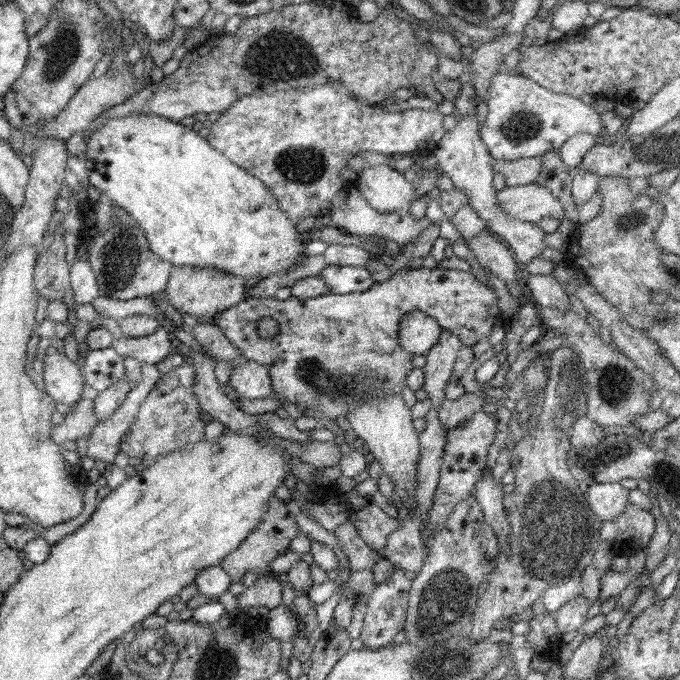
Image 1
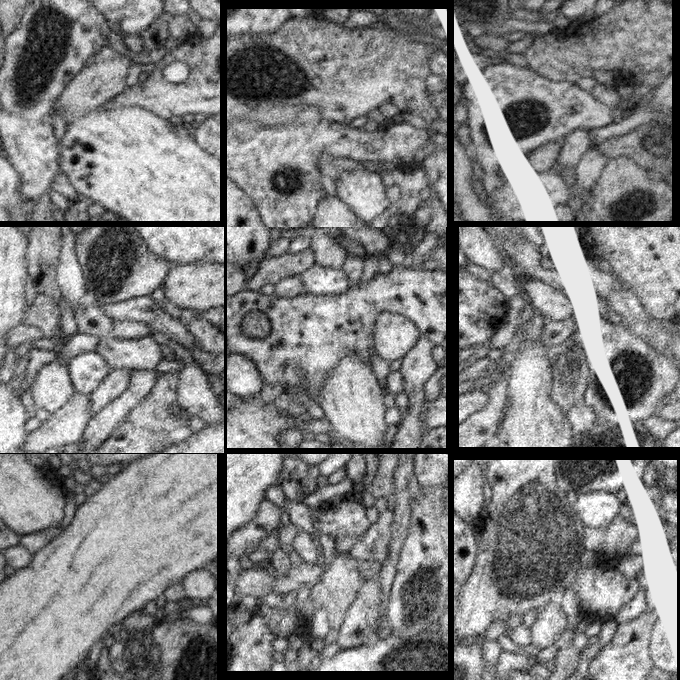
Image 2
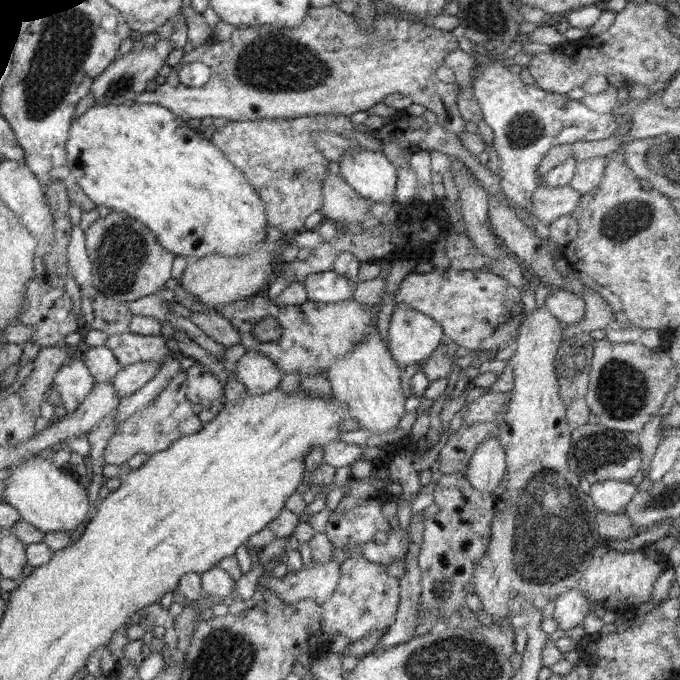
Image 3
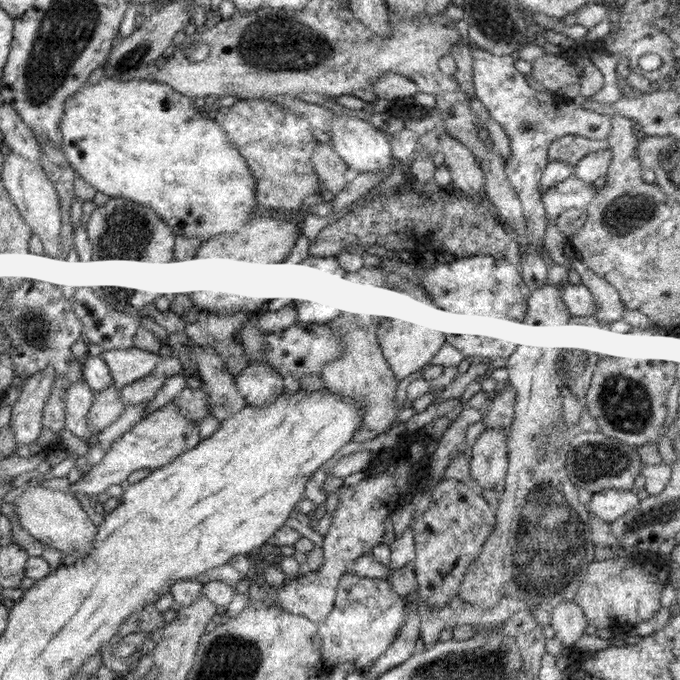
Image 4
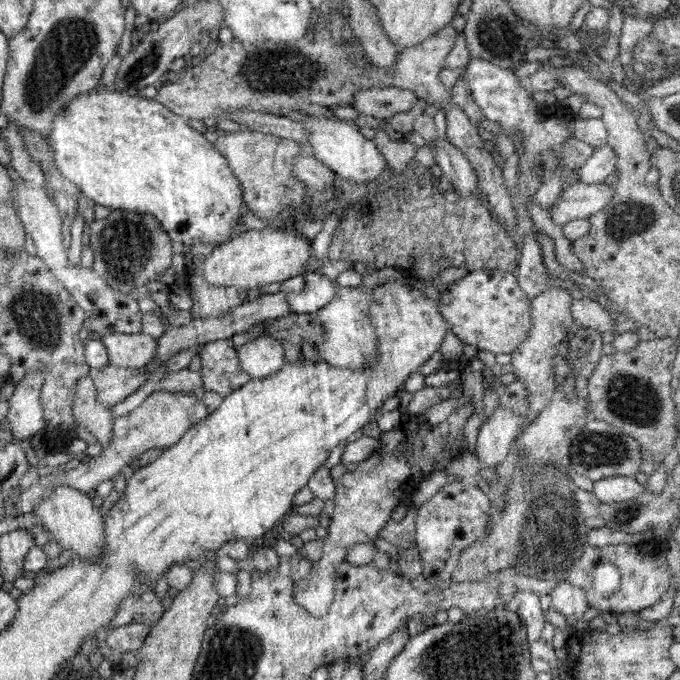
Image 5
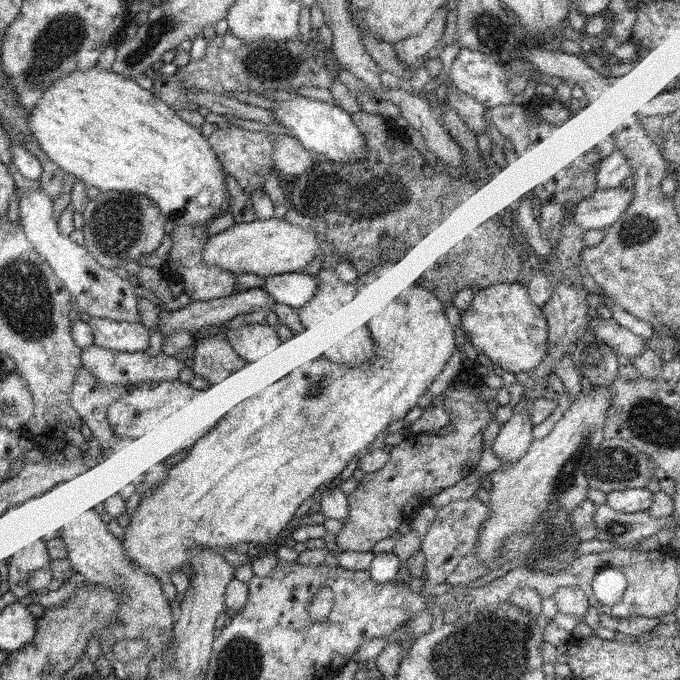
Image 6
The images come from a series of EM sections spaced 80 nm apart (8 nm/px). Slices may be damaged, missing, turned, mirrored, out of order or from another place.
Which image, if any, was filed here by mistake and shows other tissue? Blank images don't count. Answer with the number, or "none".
none

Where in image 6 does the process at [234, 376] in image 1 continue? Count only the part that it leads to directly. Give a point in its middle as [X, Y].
[256, 343]

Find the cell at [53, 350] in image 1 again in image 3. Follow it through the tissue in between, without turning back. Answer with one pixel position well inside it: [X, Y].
[74, 381]

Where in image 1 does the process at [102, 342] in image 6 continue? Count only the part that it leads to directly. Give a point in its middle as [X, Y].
[157, 347]

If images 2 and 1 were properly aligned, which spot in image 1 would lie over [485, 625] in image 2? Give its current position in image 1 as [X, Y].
[508, 610]

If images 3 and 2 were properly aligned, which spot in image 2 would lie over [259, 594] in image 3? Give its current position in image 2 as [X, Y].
[245, 588]

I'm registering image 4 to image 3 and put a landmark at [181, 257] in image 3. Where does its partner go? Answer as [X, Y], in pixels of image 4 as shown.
[182, 243]

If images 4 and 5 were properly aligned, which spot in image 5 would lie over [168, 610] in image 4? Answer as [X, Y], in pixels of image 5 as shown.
[169, 602]

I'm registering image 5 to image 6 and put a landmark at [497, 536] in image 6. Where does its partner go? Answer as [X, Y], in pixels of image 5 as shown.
[491, 527]

